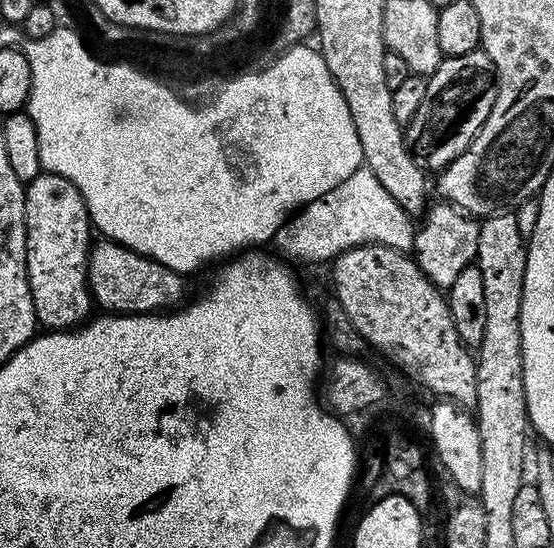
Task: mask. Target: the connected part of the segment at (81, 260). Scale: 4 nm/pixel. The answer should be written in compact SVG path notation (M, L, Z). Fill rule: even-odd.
M38 173L25 185L25 227L27 274L36 322L47 331L84 324L93 313L91 291L87 288L87 258L93 244L93 226L81 191L61 175Z

